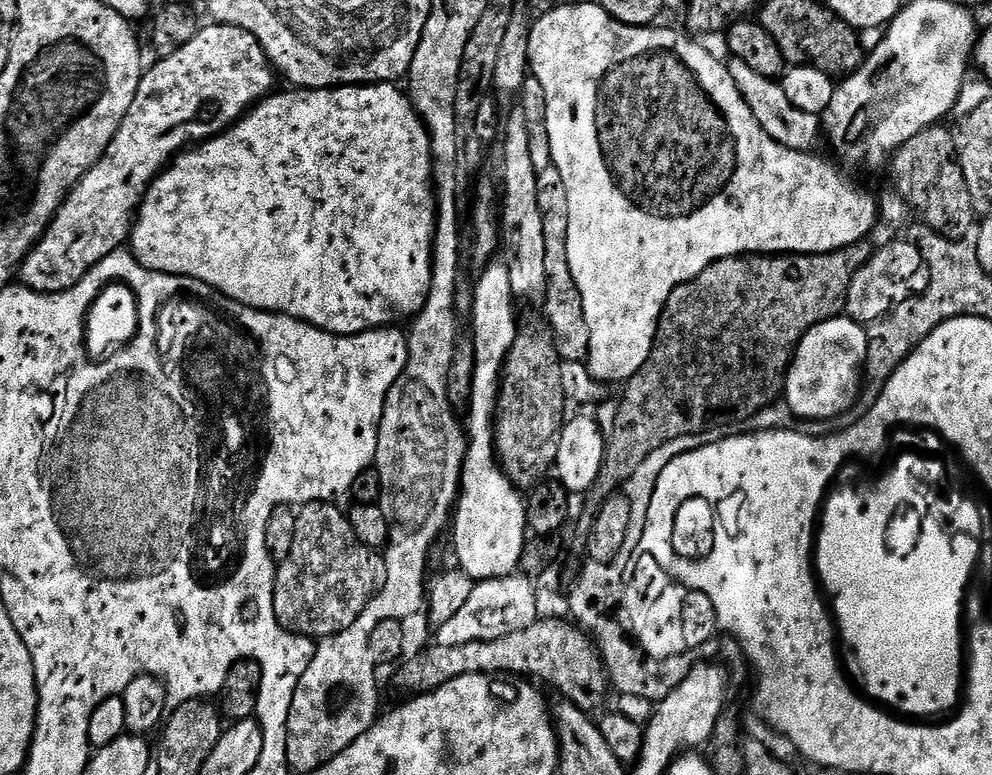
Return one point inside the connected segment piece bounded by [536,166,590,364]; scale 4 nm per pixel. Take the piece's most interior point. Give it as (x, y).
(562, 303)

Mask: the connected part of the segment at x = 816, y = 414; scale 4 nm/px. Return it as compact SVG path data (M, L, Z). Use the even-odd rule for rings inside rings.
M841 314L835 316L833 320L827 320L821 324L816 324L811 328L805 336L800 339L800 344L796 347L796 352L792 356L792 365L788 367L788 377L784 379L784 391L782 393L783 399L786 401L788 408L791 410L793 417L799 418L801 416L804 420L828 420L831 416L840 416L852 403L856 400L856 395L860 392L860 376L862 380L862 373L866 368L866 361L868 358L868 334L865 325L858 324L854 320L848 319L847 315Z

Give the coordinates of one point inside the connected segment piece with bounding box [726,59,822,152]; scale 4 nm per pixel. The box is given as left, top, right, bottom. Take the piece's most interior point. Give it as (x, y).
(796, 129)

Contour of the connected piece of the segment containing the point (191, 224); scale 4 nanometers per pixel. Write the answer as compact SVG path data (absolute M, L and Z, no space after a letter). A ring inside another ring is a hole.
M395 83L386 84L354 84L351 86L337 86L335 88L309 88L307 90L288 90L292 92L280 92L269 94L259 104L248 109L235 124L219 136L211 140L203 141L199 146L189 147L180 153L169 163L168 167L153 180L152 185L146 190L143 200L140 202L136 213L136 219L132 226L130 237L130 251L143 268L151 272L161 272L171 276L189 276L198 278L198 282L206 282L221 297L225 296L232 304L241 304L257 308L263 312L279 312L281 316L293 316L296 320L304 320L335 336L357 336L360 332L366 332L369 328L386 328L395 325L396 320L411 321L422 310L422 306L428 297L430 282L432 281L432 243L436 233L436 198L432 186L432 147L426 126L421 122L420 116L416 113L416 107L408 99L403 91L396 89Z

